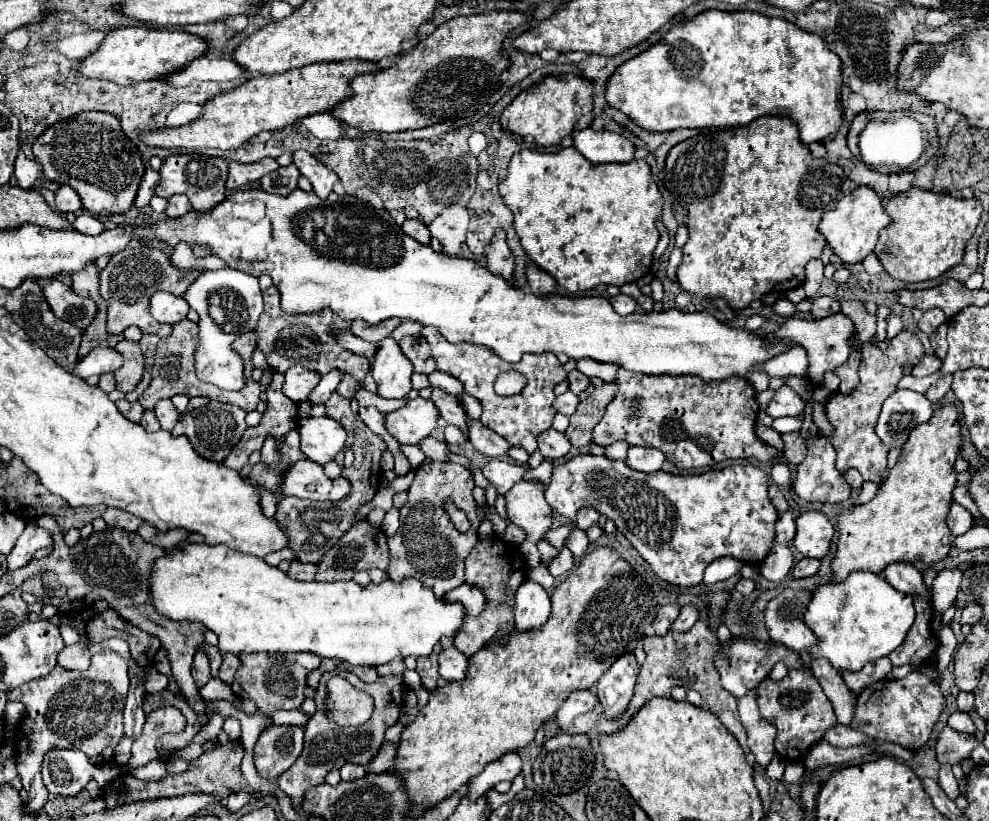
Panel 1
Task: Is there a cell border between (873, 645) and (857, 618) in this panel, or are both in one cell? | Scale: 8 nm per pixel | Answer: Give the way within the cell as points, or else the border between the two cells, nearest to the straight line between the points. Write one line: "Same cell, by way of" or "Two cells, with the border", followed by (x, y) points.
Same cell, by way of (871, 630)

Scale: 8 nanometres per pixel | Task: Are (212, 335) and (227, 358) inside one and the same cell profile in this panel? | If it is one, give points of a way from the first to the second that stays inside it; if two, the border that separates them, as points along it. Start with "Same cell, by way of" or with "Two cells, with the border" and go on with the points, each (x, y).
Same cell, by way of (216, 347)

